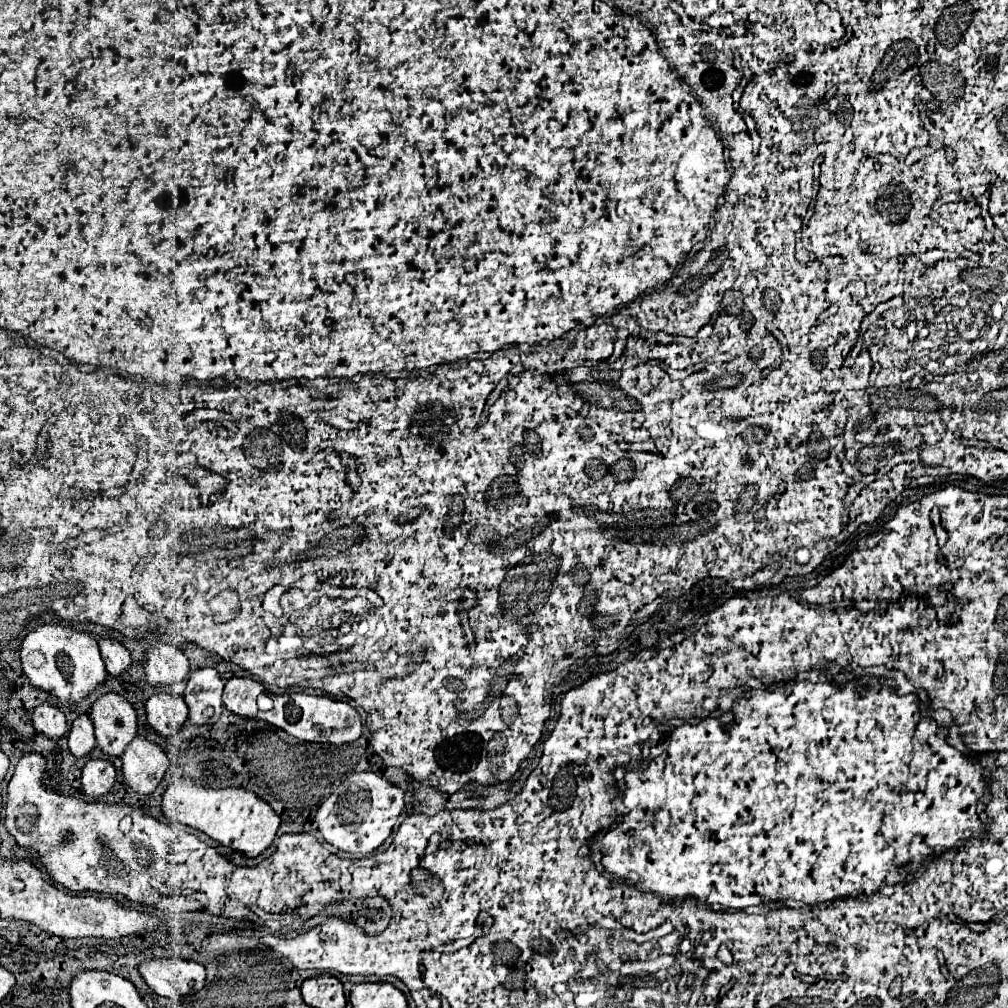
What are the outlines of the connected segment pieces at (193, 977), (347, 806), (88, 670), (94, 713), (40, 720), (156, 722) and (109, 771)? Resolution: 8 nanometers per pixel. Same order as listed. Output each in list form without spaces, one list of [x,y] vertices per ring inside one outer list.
[[[172,957],[144,961],[138,971],[148,987],[154,989],[154,993],[170,999],[200,991],[206,979],[206,971],[200,963]]]
[[[360,771],[350,773],[336,791],[318,805],[316,811],[316,823],[326,843],[330,843],[336,849],[354,853],[354,855],[368,855],[374,849],[378,849],[388,835],[392,833],[392,827],[398,823],[398,815],[404,809],[404,791],[398,785],[392,785],[386,781],[380,773],[374,771]]]
[[[40,623],[30,631],[22,641],[20,659],[30,683],[56,695],[60,703],[78,703],[108,675],[96,639],[88,631],[78,631],[62,623]]]
[[[110,691],[92,703],[90,711],[98,747],[110,755],[120,757],[124,747],[136,735],[136,709],[120,693]]]
[[[40,703],[34,709],[32,723],[36,725],[38,733],[44,733],[44,735],[48,735],[52,739],[60,739],[68,731],[64,711],[60,711],[60,707],[54,707],[50,703]]]
[[[154,693],[146,701],[146,715],[148,723],[160,733],[160,735],[174,735],[186,721],[188,709],[180,695],[172,693]]]
[[[90,759],[82,769],[82,789],[90,799],[106,795],[116,783],[116,769],[108,759]]]

